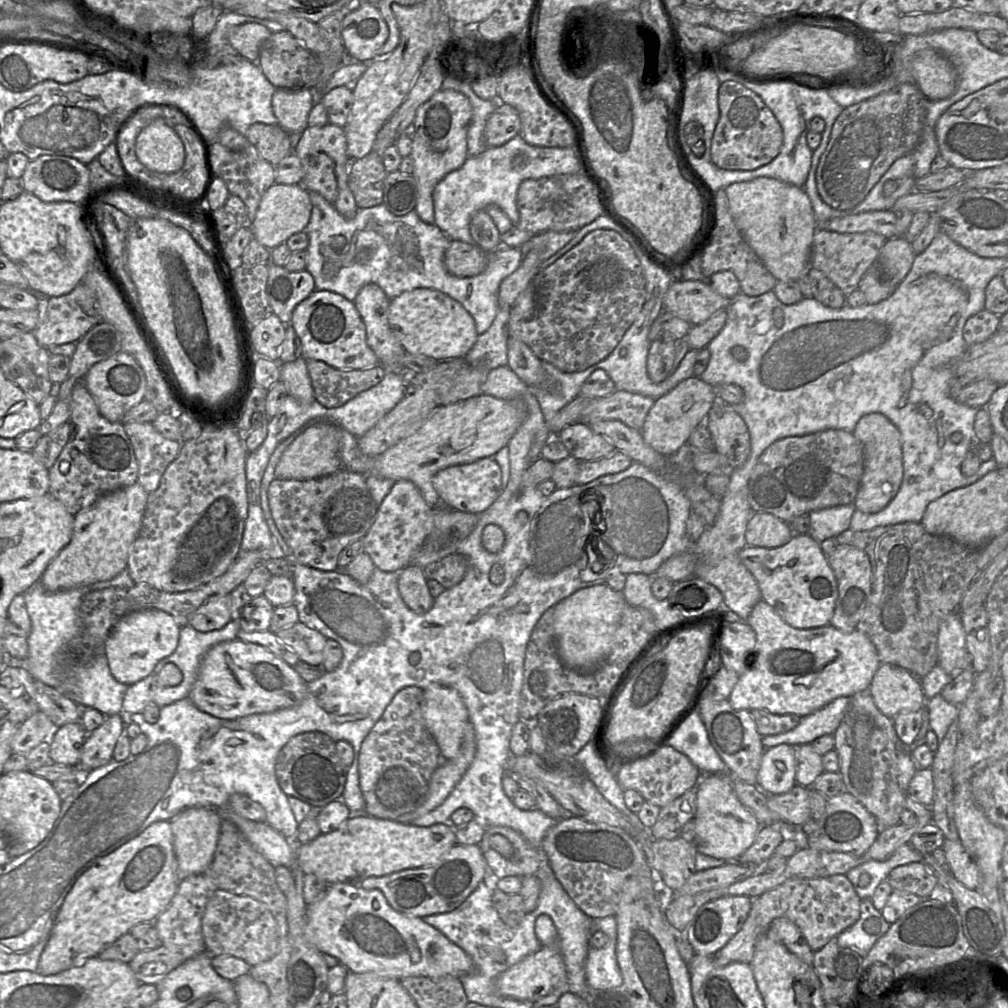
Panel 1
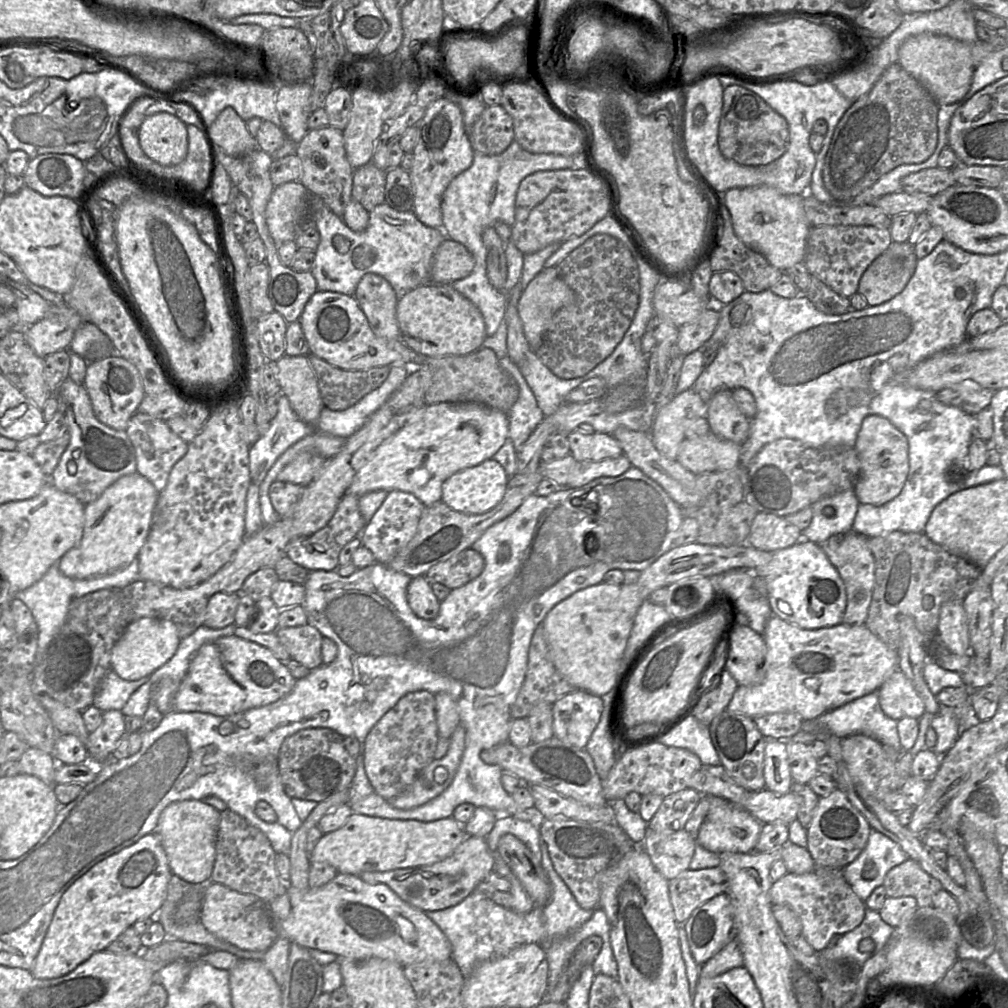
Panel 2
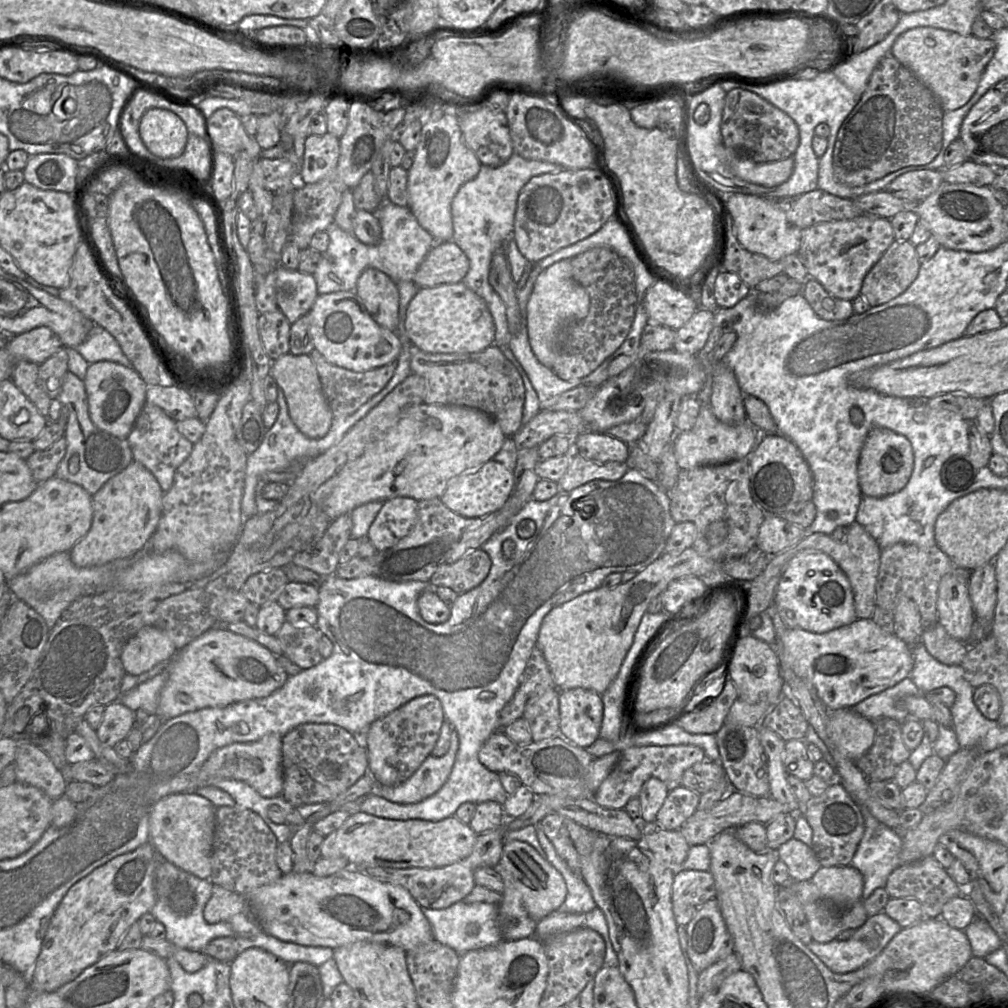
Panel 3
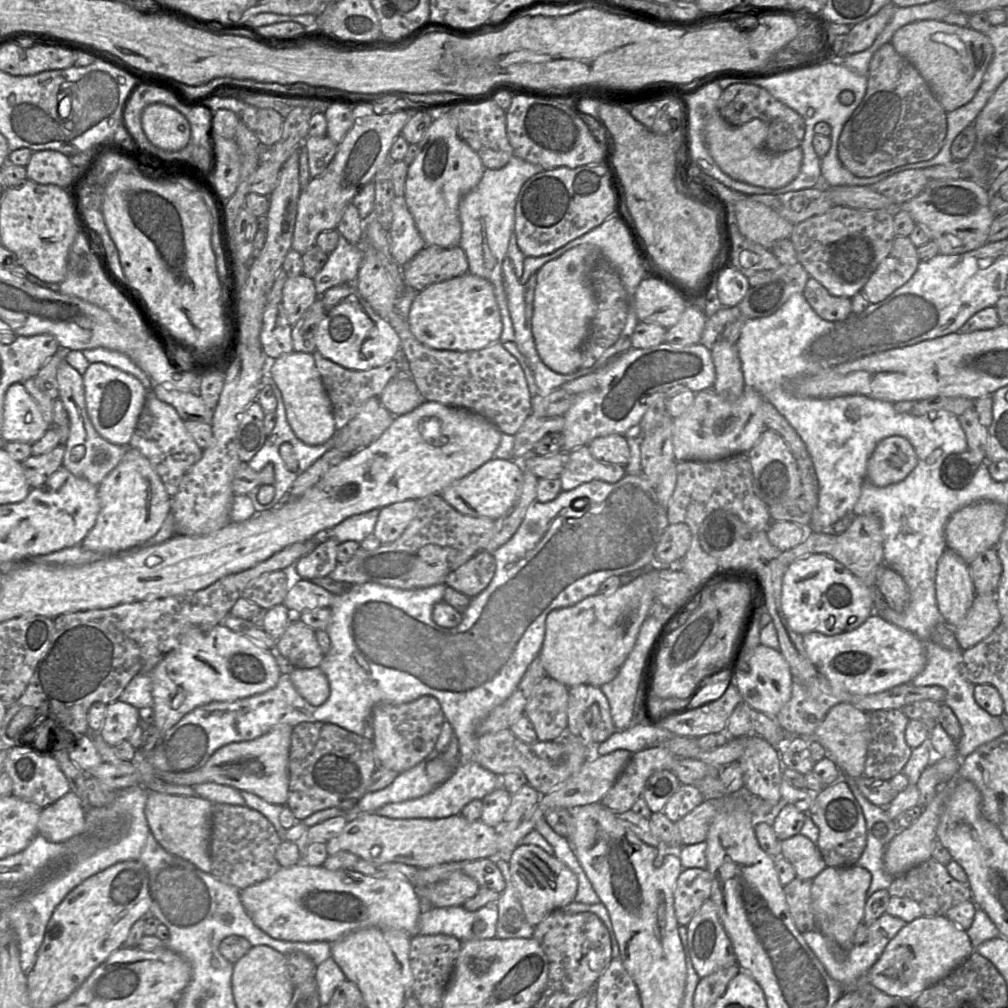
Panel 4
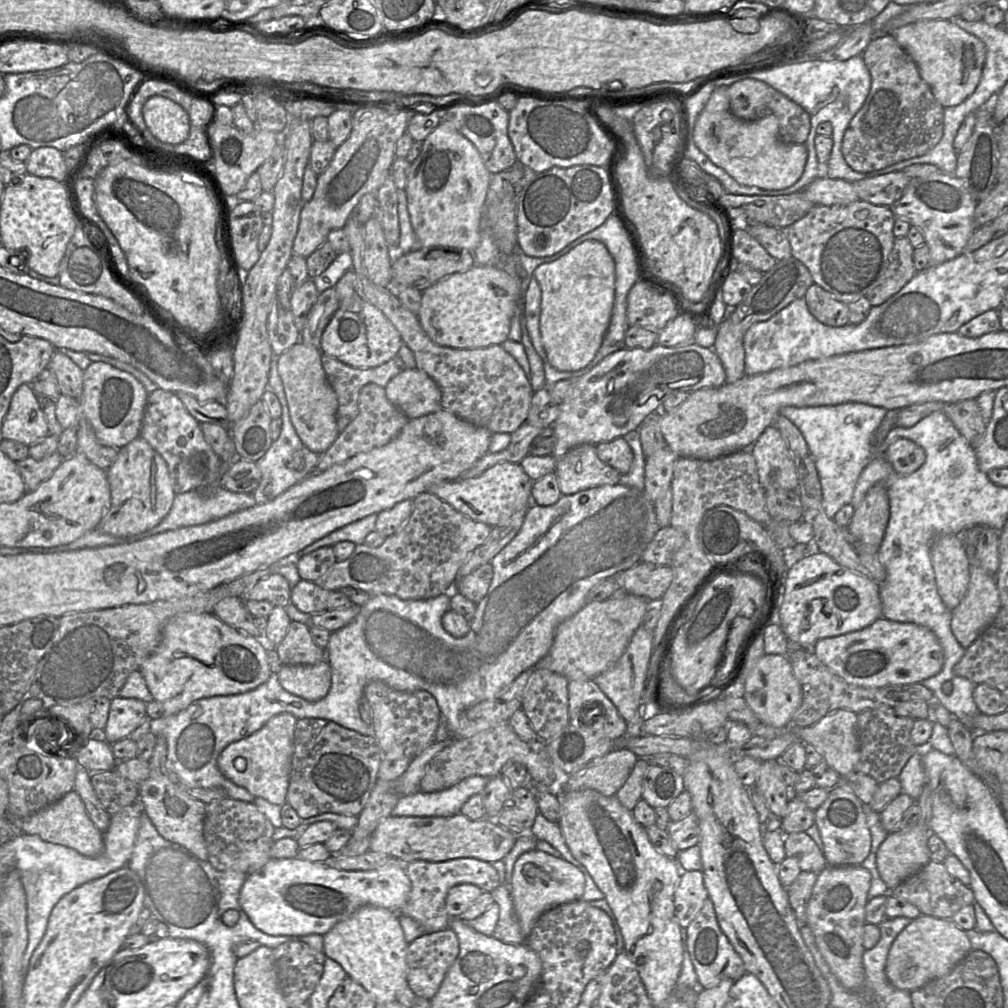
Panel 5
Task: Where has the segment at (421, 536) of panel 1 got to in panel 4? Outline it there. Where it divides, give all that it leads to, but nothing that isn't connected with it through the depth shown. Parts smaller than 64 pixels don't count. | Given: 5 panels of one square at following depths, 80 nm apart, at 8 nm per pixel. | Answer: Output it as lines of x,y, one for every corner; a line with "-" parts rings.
416,500
396,502
379,509
373,535
382,544
398,539
410,525
417,511

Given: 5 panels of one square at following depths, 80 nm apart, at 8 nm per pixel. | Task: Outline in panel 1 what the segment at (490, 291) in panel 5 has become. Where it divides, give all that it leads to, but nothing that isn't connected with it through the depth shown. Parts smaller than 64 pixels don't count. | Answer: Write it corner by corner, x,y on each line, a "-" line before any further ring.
417,288
390,299
389,325
405,352
438,361
463,358
478,339
472,315
461,303
431,288

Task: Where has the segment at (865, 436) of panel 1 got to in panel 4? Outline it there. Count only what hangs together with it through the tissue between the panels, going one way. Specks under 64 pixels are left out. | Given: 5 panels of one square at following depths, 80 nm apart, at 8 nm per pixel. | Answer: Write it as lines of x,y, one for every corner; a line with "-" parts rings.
889,436
876,445
867,462
866,480
886,487
904,480
917,466
918,456
902,436

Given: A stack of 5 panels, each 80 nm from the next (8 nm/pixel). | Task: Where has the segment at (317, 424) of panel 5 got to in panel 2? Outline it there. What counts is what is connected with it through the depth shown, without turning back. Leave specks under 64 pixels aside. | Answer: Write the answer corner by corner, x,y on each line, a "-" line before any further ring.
284,355
276,362
276,378
296,415
315,425
324,407
308,355

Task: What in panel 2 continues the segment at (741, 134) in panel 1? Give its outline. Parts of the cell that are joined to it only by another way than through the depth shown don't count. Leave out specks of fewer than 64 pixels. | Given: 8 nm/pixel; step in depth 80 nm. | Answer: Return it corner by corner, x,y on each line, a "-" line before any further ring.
730,85
723,90
718,146
724,158
742,166
765,166
780,158
788,143
786,120
761,97
740,85

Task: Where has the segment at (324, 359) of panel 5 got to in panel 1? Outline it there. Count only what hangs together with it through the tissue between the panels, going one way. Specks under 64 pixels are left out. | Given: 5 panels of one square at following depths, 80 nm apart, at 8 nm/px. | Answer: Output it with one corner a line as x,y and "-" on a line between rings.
306,360
315,400
326,408
344,405
359,393
377,385
386,370
377,365
360,370
340,370
323,361

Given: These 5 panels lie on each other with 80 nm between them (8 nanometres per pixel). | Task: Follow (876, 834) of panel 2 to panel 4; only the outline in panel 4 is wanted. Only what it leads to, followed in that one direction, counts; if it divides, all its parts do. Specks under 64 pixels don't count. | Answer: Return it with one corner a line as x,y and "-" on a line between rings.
842,776
847,780
849,787
859,802
866,821
867,843
866,847
855,864
871,873
871,884
866,893
867,899
876,891
890,887
894,879
886,873
883,864
884,854
890,841
901,830
897,822
886,813
886,808
870,802
860,791
855,780

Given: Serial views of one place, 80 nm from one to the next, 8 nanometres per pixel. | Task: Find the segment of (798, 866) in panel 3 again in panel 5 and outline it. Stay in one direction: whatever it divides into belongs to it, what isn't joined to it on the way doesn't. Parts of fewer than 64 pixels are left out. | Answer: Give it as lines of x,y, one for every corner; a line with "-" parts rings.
806,832
785,835
786,857
795,858
802,871
820,873
827,867
827,861
816,842

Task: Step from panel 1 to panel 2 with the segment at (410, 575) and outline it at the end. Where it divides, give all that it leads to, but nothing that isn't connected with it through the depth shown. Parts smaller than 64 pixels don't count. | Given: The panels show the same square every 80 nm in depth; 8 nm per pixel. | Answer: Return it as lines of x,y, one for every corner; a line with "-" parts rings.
424,576
412,577
407,588
407,600
415,615
425,620
437,617
441,602

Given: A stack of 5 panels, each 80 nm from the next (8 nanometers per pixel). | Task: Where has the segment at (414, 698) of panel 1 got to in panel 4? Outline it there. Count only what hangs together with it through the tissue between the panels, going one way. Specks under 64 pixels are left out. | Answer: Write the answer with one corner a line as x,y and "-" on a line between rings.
425,695
405,704
379,703
373,707
372,719
372,741
378,765
400,774
433,752
445,716
437,699

